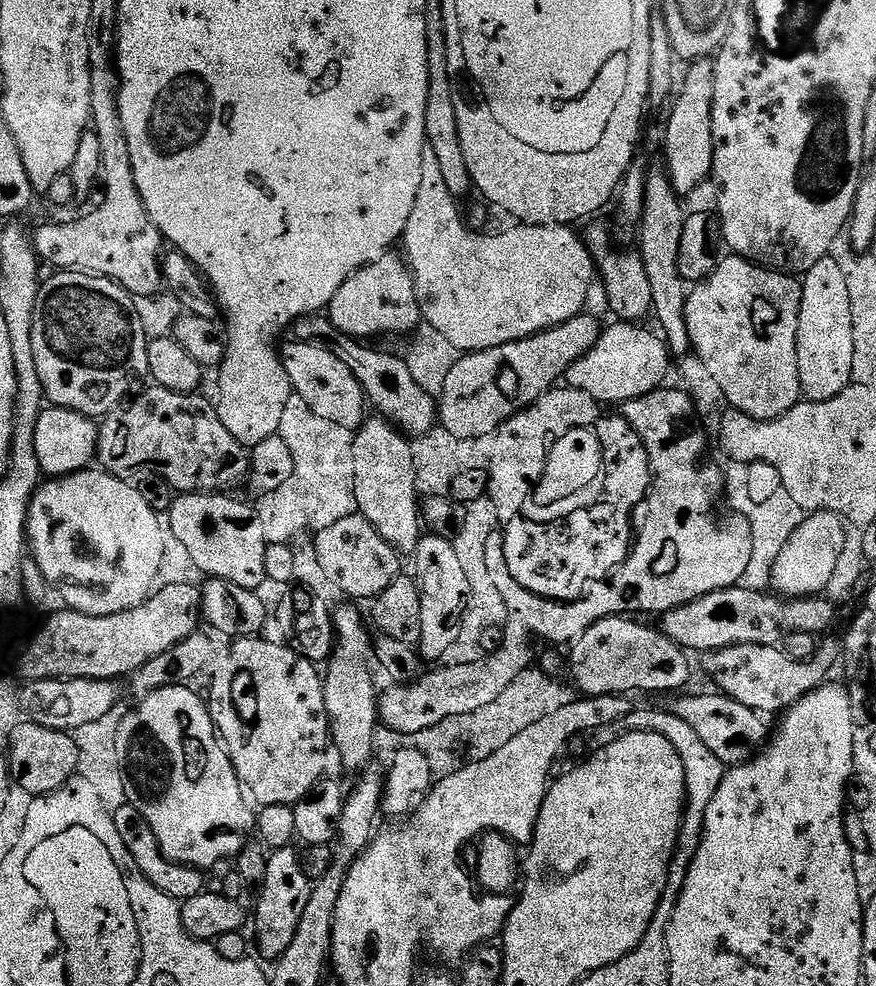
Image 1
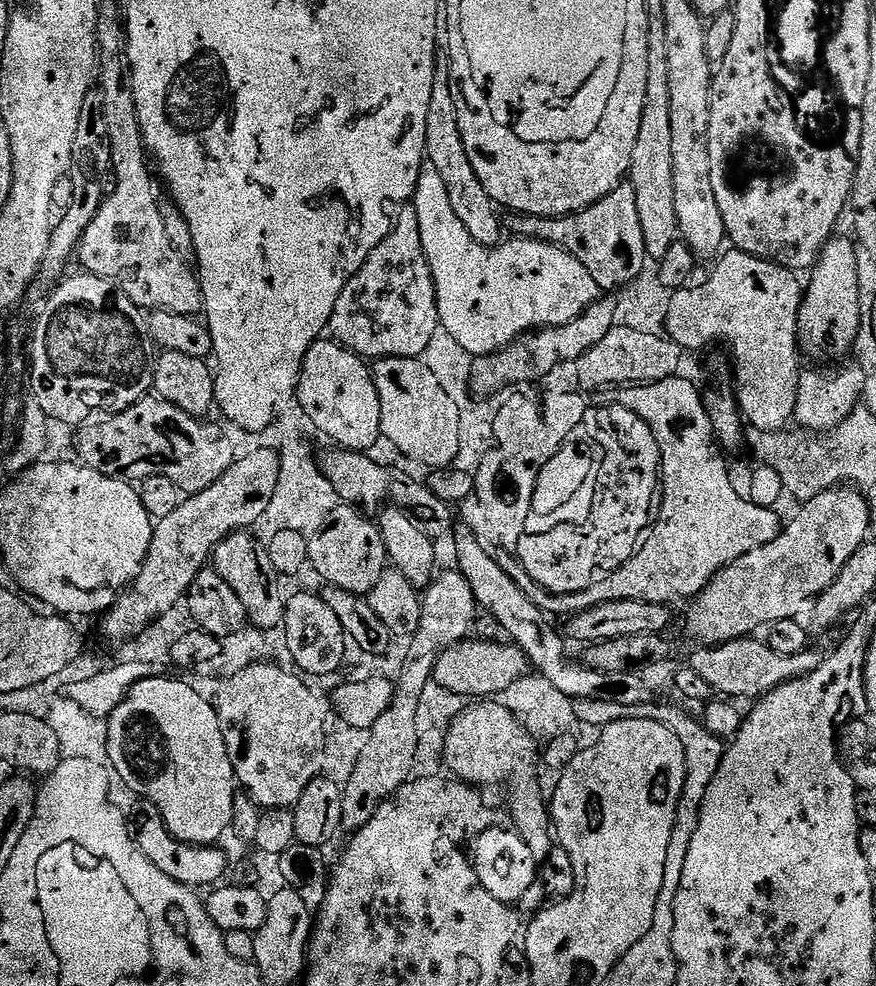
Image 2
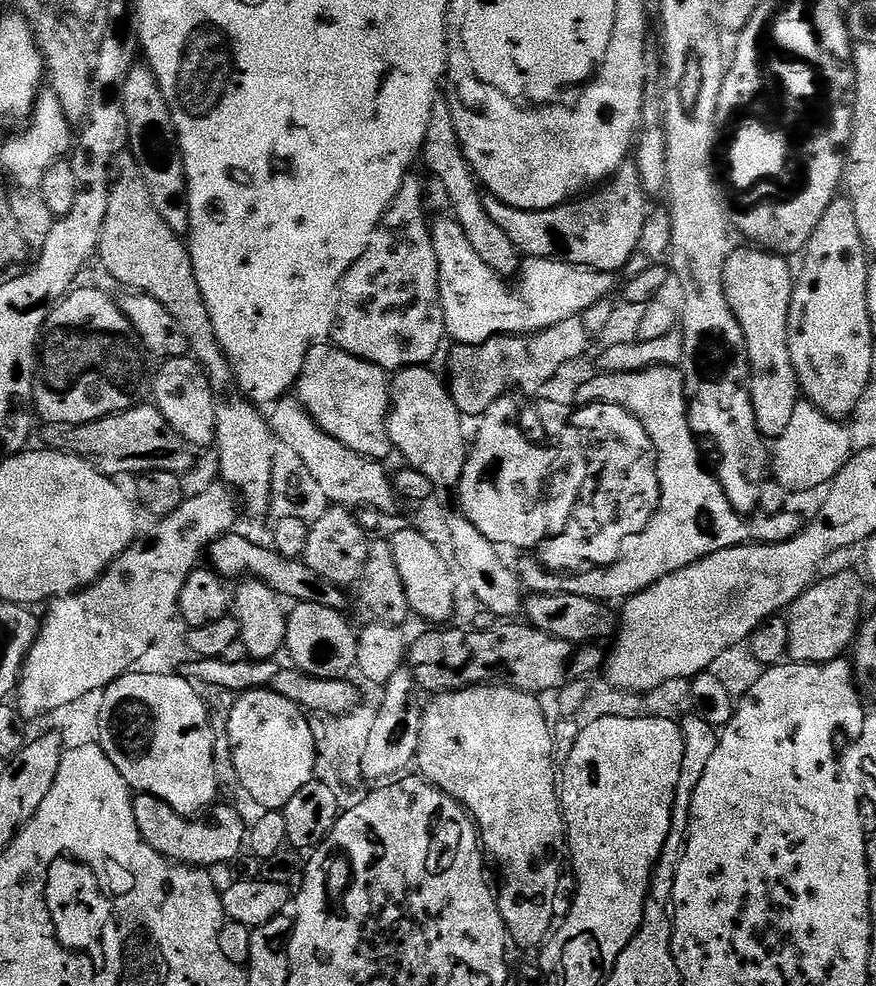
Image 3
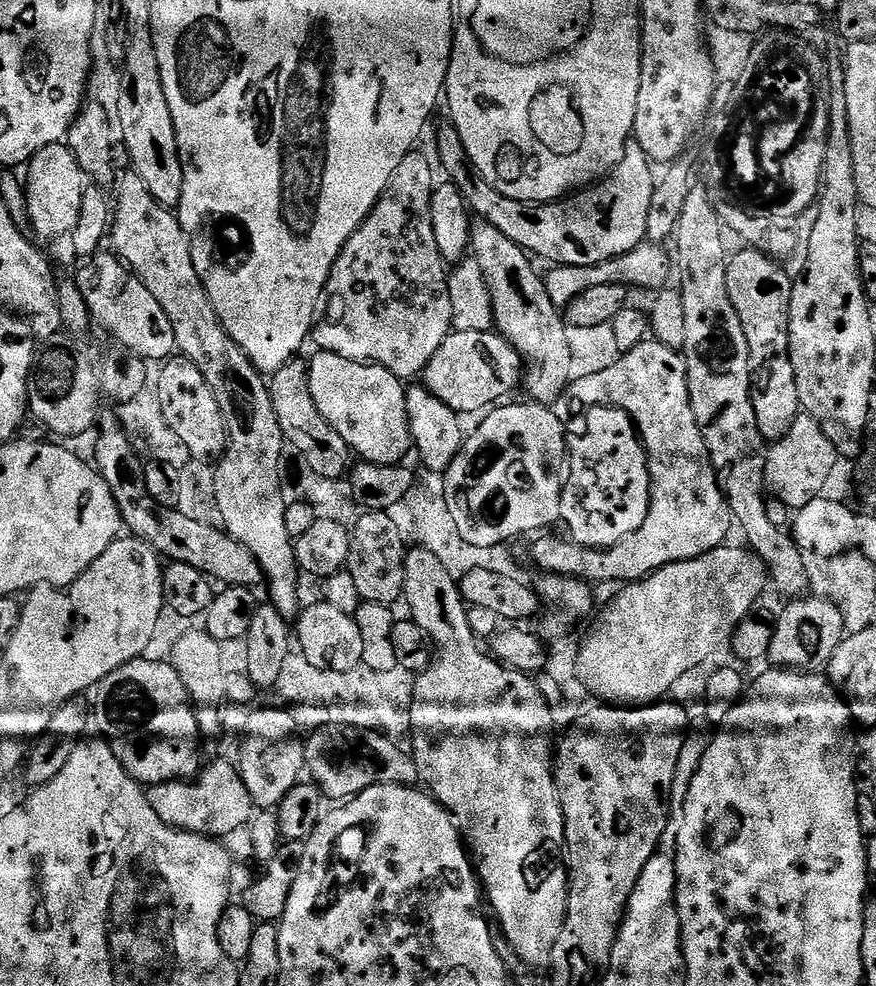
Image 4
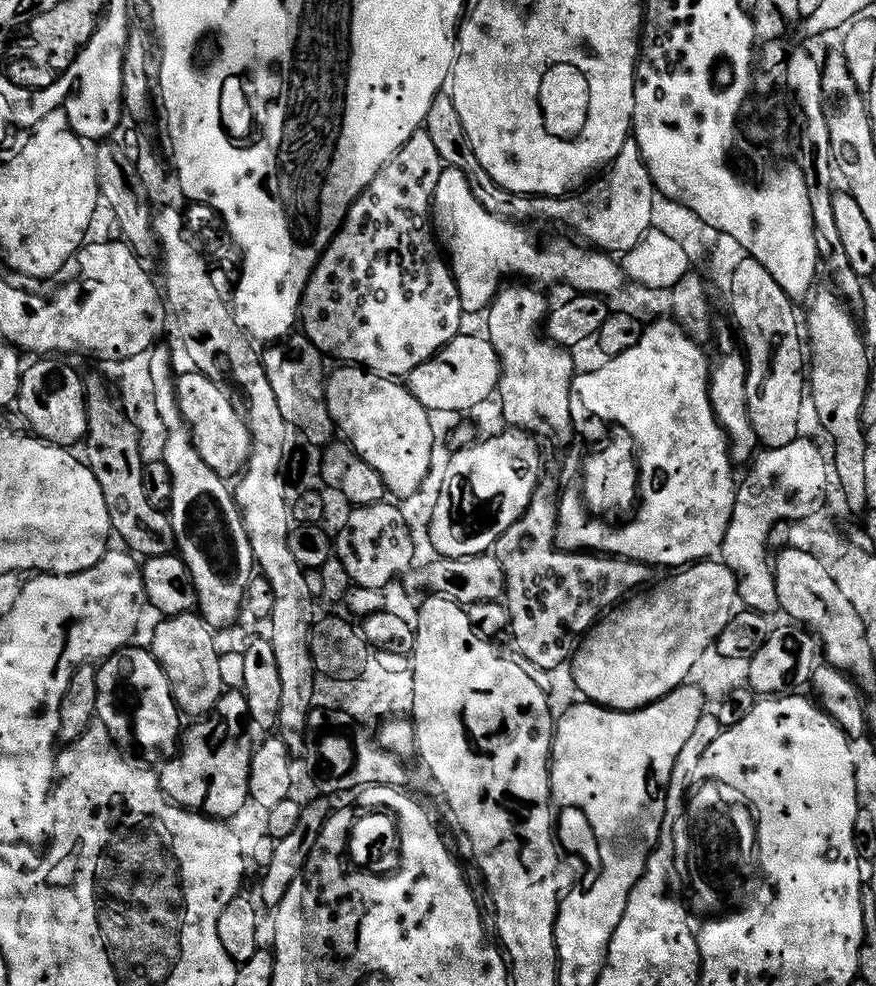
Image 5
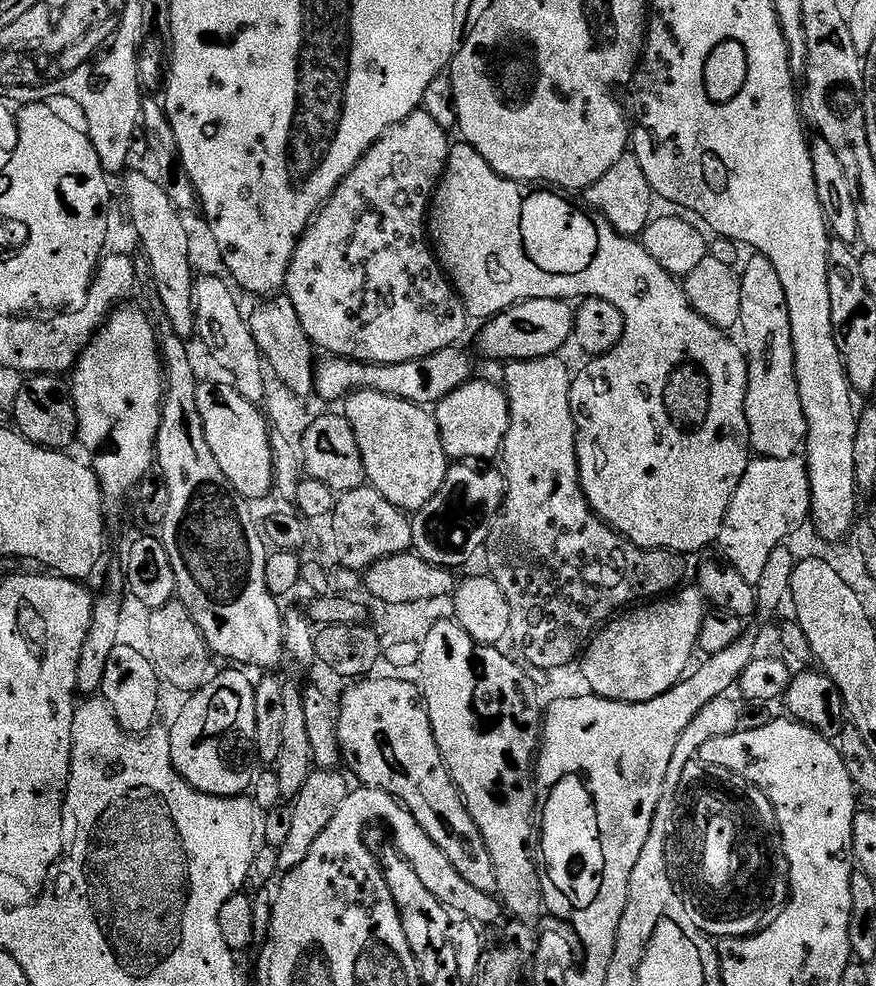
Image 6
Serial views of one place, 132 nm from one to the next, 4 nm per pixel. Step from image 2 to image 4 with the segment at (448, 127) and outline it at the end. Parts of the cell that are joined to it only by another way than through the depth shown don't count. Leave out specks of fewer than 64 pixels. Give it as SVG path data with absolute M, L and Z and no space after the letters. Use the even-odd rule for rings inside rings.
M476 218L470 224L470 248L486 278L486 290L490 290L492 323L495 331L503 336L520 355L522 388L528 391L529 401L552 406L560 395L567 393L573 379L570 370L569 325L561 309L554 306L543 275L536 273L533 257L518 242L510 242L498 226Z

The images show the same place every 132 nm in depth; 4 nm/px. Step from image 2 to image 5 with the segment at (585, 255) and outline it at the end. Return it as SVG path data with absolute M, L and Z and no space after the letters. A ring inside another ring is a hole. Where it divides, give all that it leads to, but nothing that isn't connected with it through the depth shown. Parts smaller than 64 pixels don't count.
M447 91L439 92L434 98L423 131L430 134L430 142L434 142L445 165L466 174L478 202L482 202L482 206L490 210L492 216L501 216L503 220L513 222L549 220L552 224L565 224L570 231L581 236L579 239L585 245L609 254L634 250L634 246L644 240L644 235L653 231L652 215L658 207L658 193L635 138L629 138L624 143L618 158L595 181L597 184L593 188L585 187L560 199L554 196L519 196L498 186L498 182L494 182L494 178L482 170L482 162L478 162L474 146L470 146L470 138L466 138L466 126L462 126L462 117L454 106L454 98Z

